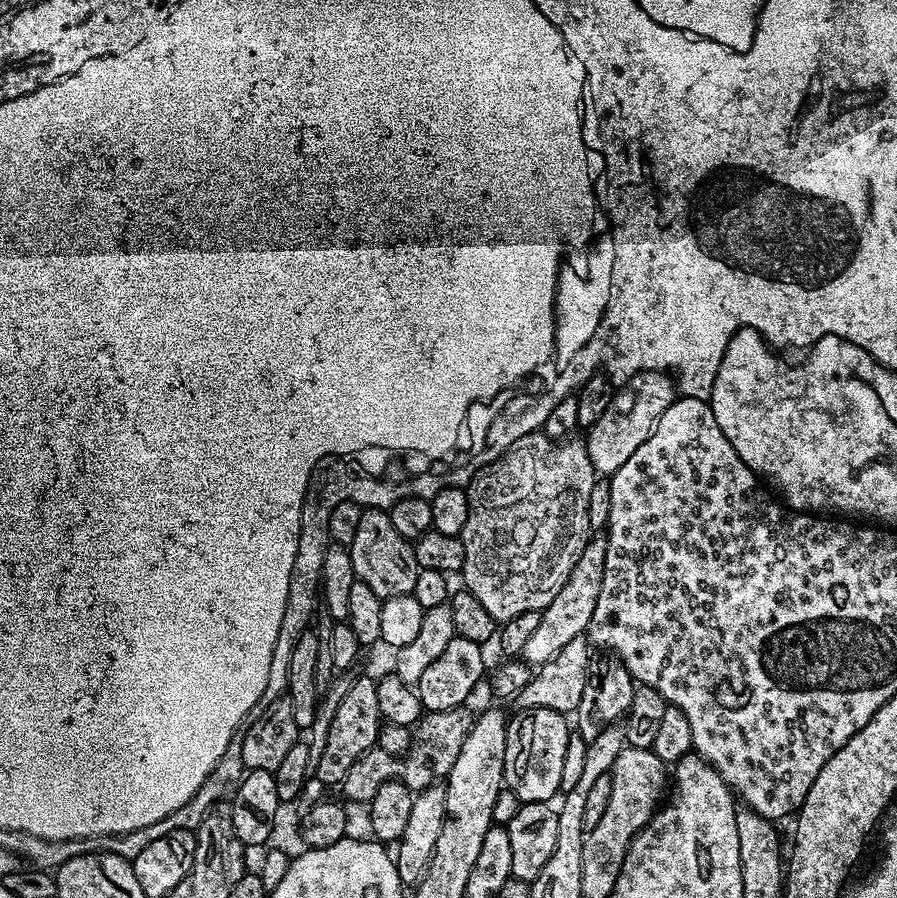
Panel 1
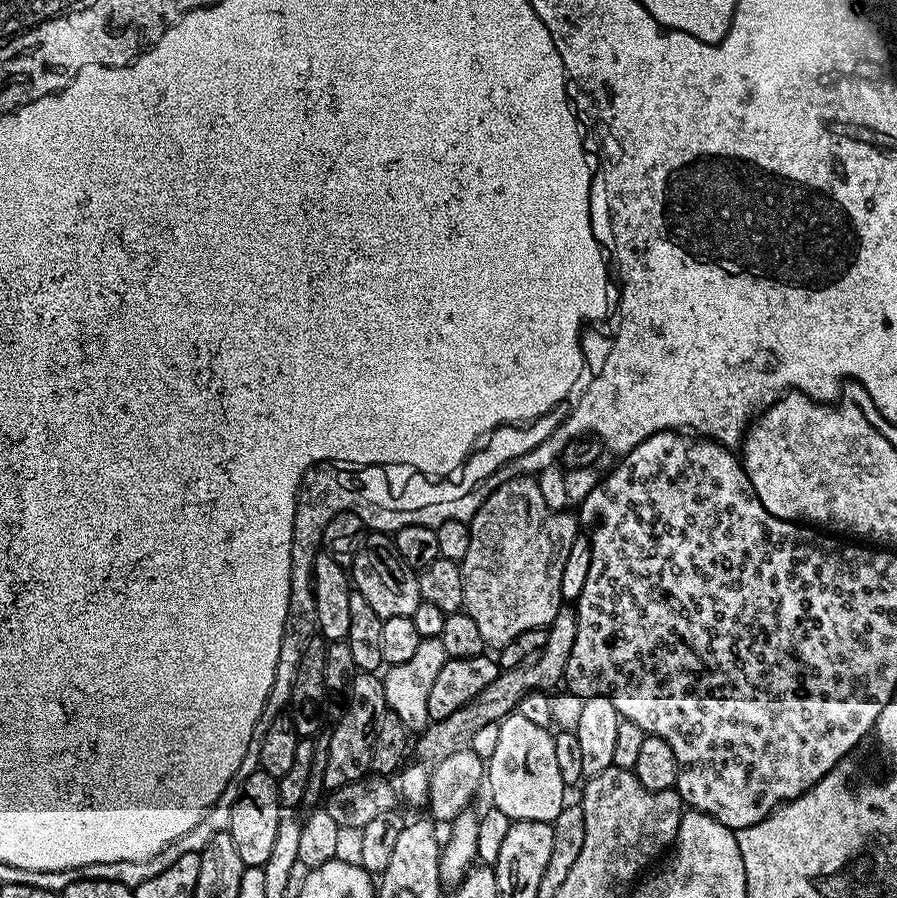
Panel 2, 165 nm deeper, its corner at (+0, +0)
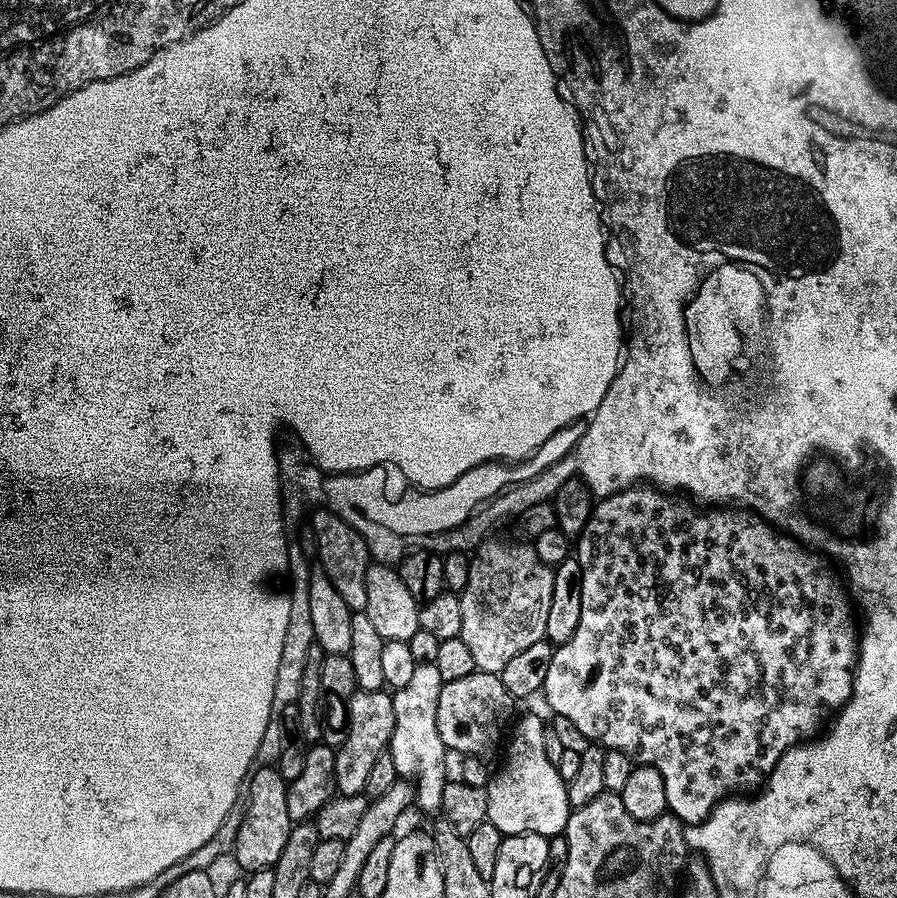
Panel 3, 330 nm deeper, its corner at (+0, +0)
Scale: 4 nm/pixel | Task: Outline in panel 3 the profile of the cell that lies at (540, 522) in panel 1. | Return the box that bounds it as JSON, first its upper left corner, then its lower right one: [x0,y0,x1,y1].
[458,540,554,674]

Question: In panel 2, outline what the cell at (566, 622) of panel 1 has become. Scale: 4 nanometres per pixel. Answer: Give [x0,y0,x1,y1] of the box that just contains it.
[414,607,576,762]

